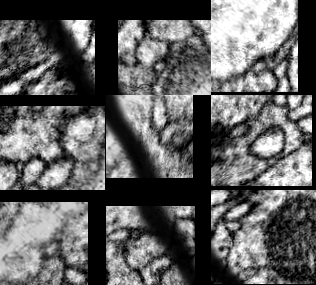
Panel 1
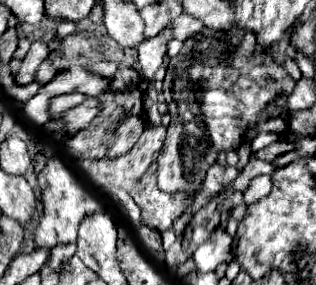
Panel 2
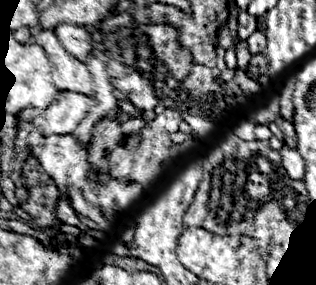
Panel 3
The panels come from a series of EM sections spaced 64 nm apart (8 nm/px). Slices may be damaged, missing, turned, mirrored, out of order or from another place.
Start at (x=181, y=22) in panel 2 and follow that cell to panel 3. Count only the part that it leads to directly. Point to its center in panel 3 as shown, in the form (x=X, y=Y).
(x=76, y=40)

